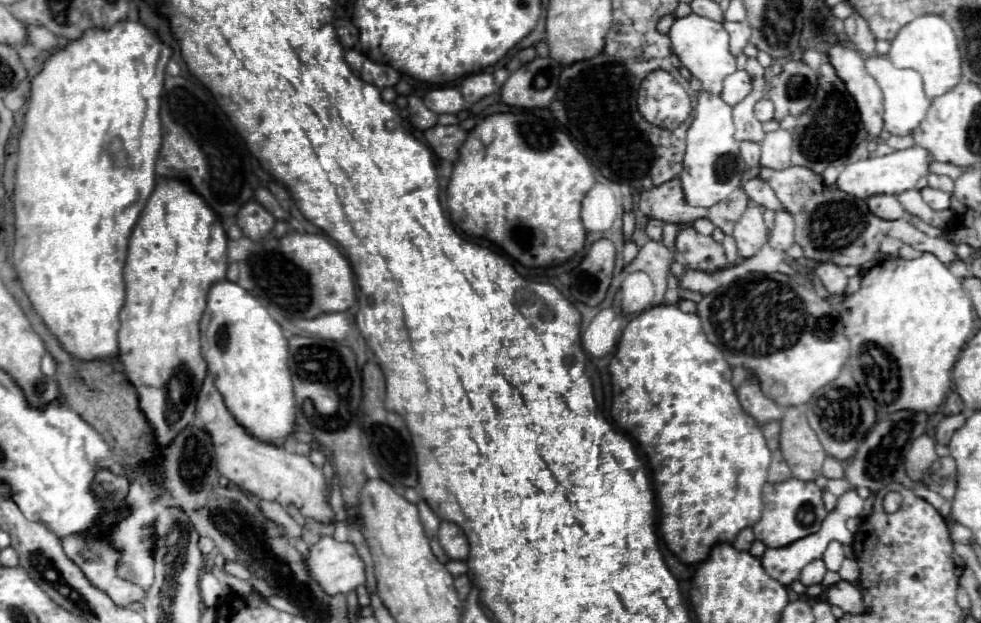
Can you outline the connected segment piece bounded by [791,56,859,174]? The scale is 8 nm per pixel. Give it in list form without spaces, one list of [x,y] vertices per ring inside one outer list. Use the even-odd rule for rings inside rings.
[[[827,58],[821,60],[819,70],[819,92],[815,94],[815,104],[797,118],[797,128],[793,132],[793,166],[805,166],[815,174],[821,174],[829,166],[841,166],[847,162],[849,152],[859,134],[859,112],[855,100],[851,100],[845,84],[835,76]]]

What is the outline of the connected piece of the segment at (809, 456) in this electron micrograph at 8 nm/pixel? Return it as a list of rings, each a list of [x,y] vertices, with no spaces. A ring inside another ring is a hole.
[[[795,406],[785,410],[779,440],[781,440],[781,452],[785,450],[785,462],[789,464],[791,474],[795,478],[817,480],[821,476],[825,452],[815,432],[811,432],[803,408]]]

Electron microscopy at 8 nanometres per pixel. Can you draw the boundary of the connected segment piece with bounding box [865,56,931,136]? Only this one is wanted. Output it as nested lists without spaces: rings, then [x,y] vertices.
[[[869,56],[865,60],[869,74],[877,80],[877,84],[883,90],[883,120],[885,120],[885,130],[891,136],[909,136],[925,118],[929,106],[931,106],[931,98],[925,94],[923,90],[923,80],[919,76],[919,72],[915,70],[899,70],[891,64],[891,60],[887,56]]]

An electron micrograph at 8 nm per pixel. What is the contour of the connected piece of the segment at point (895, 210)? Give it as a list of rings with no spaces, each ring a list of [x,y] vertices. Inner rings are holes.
[[[877,194],[877,196],[871,196],[867,200],[867,206],[869,210],[883,218],[883,220],[899,220],[899,218],[905,218],[905,210],[903,206],[899,204],[897,196],[889,196],[889,194]]]

